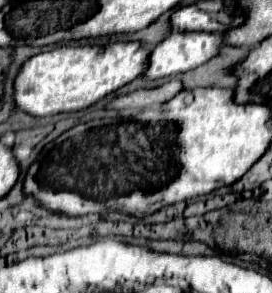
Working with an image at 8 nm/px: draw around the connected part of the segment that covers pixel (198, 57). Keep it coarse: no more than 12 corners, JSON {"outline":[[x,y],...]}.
{"outline":[[171,32],[143,78],[189,72],[217,56],[221,34]]}

